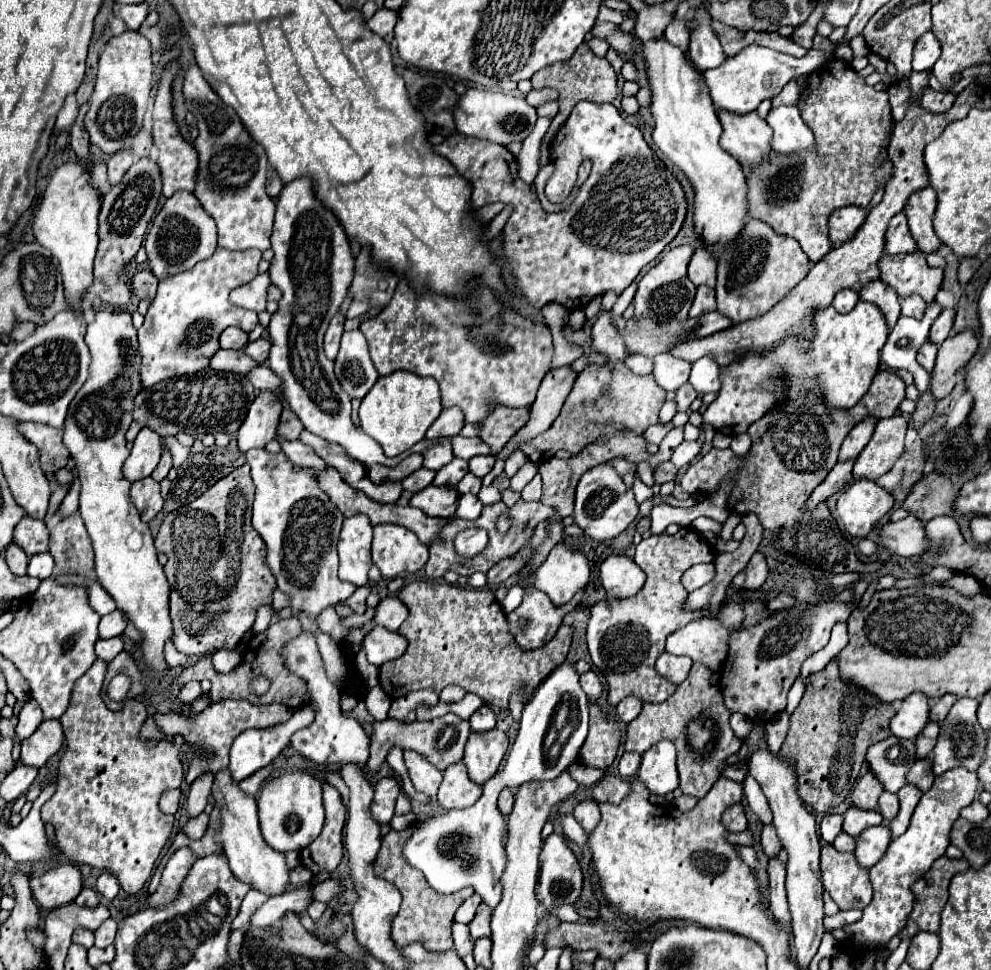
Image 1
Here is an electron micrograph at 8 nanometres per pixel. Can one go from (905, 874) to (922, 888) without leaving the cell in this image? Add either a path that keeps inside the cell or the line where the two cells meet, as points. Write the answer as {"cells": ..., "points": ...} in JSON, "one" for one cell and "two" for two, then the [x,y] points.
{"cells":"two","points":[[897,936],[897,933],[904,928],[907,917],[909,917],[913,910],[913,883],[923,877],[939,857],[945,855]]}

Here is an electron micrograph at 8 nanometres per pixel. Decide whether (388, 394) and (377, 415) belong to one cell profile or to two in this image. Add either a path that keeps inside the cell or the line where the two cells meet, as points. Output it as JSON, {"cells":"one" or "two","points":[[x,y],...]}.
{"cells":"one","points":[[385,405]]}

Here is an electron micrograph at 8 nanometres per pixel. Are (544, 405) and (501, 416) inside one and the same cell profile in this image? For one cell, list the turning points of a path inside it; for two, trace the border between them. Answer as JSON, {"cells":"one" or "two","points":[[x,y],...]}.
{"cells":"two","points":[[495,456],[498,455],[505,448],[505,445],[507,445],[507,443],[527,424],[527,421],[529,421],[530,408]]}

